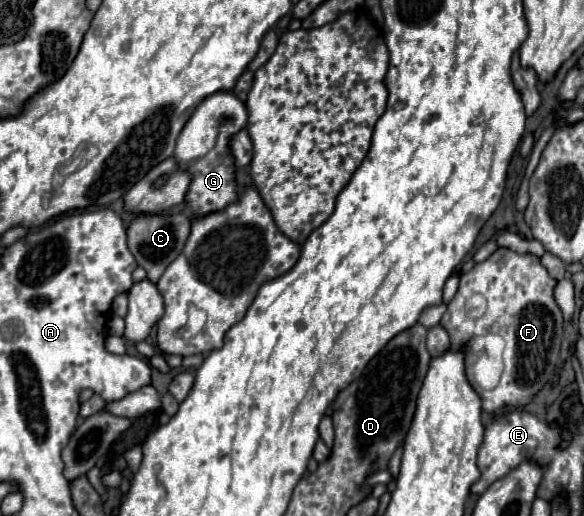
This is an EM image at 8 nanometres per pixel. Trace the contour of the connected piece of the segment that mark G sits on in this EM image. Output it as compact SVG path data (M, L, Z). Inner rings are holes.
M215 92L207 96L195 108L187 124L183 126L183 132L179 134L177 148L175 148L175 160L179 168L189 170L193 174L193 182L187 192L187 202L193 210L193 216L205 216L215 210L223 210L227 204L237 200L237 188L235 188L235 166L231 154L227 154L227 142L229 136L245 128L247 124L247 108L245 104L233 94L233 92Z

